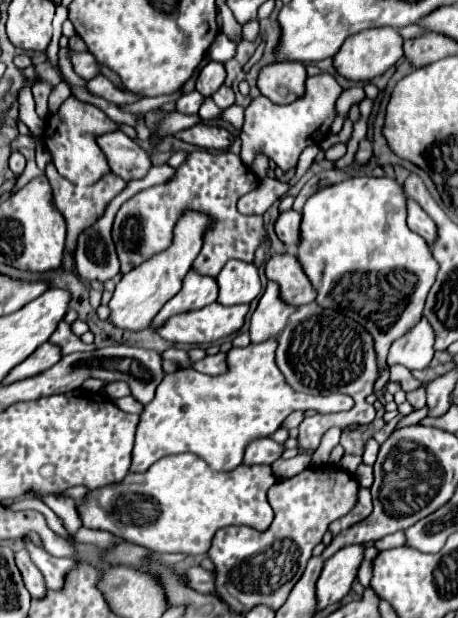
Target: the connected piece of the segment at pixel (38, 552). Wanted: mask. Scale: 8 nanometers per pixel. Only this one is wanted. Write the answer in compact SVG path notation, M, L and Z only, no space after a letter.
M24 537L22 541L24 541L24 545L26 545L26 549L28 549L28 553L30 553L32 561L34 561L34 565L42 571L42 575L46 579L46 587L48 589L62 589L66 573L74 567L72 559L56 559L56 557L48 555L42 547L34 545L30 539Z

